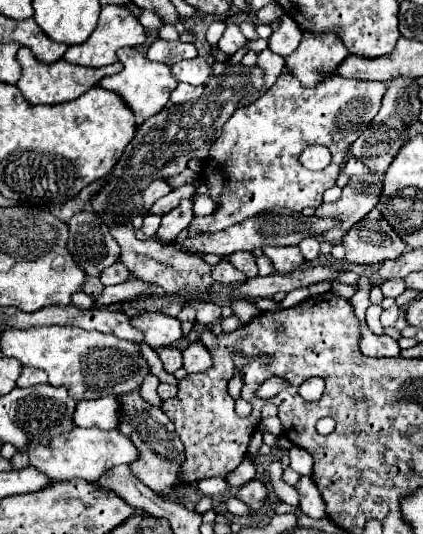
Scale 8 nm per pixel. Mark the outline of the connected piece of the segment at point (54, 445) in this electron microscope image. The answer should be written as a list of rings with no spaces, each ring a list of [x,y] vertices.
[[[72,428],[72,432],[62,432],[48,444],[30,444],[26,448],[30,456],[30,466],[44,472],[50,480],[72,480],[82,478],[88,482],[100,480],[112,466],[132,464],[138,458],[134,444],[122,436],[118,430],[98,430],[98,428]]]

